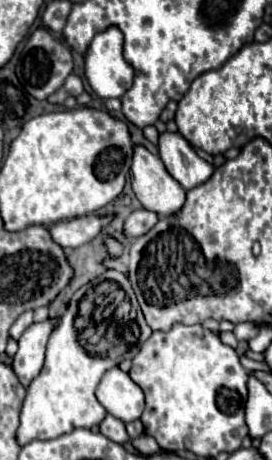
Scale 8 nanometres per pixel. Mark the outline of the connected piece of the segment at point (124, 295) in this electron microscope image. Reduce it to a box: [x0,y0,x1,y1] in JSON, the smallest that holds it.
[18,272,150,444]

